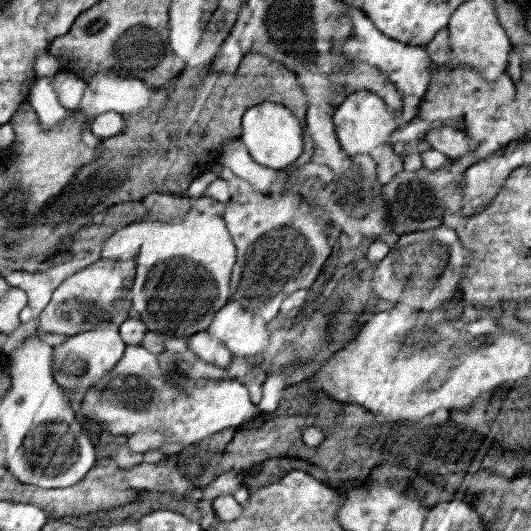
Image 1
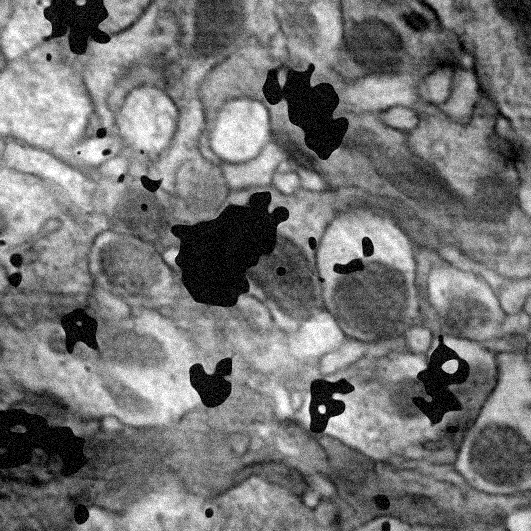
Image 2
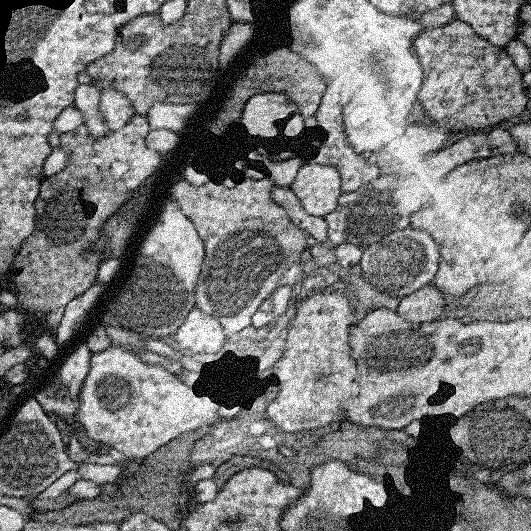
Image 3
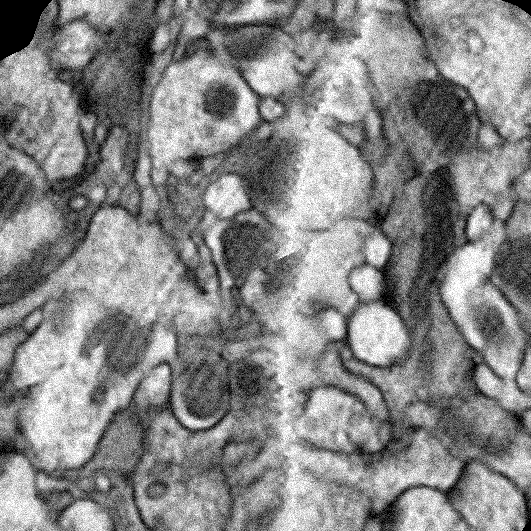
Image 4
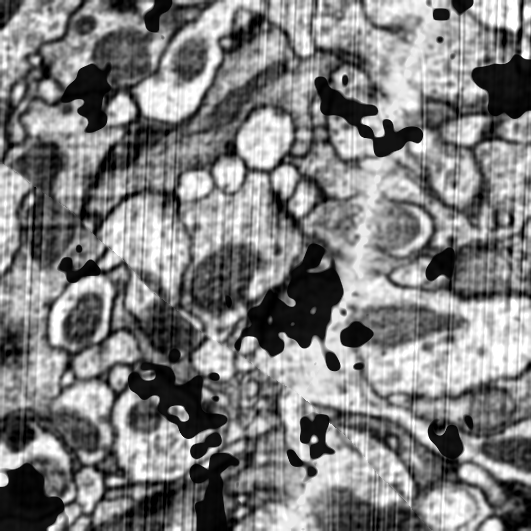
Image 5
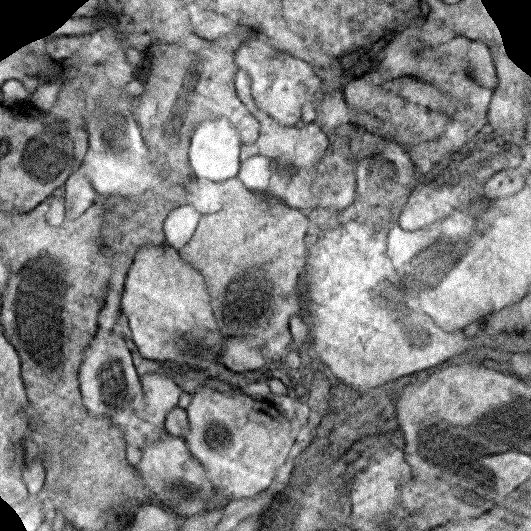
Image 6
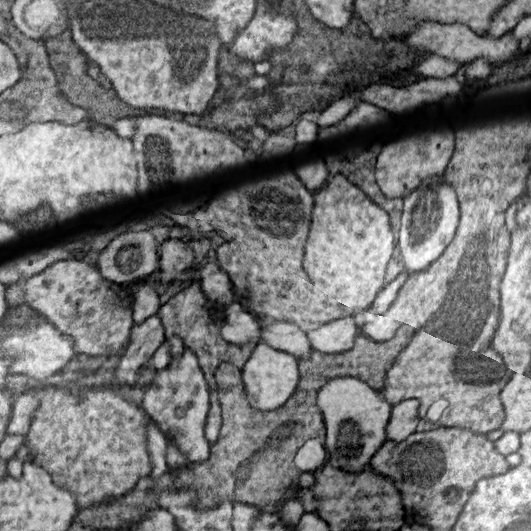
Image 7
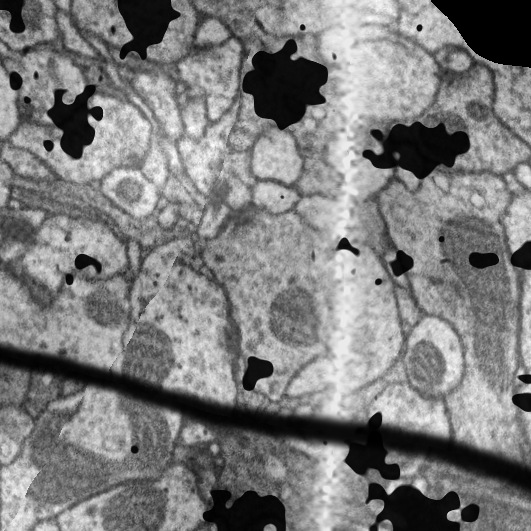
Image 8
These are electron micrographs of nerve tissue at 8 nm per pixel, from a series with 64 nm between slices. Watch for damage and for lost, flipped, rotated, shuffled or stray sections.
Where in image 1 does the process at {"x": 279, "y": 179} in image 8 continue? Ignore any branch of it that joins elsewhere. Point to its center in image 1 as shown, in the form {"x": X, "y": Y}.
{"x": 275, "y": 139}

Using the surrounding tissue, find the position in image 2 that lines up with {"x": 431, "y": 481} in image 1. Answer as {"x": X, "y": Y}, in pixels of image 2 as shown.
{"x": 119, "y": 487}

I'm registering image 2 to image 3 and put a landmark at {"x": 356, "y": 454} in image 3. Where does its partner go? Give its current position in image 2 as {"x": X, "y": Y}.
{"x": 172, "y": 452}

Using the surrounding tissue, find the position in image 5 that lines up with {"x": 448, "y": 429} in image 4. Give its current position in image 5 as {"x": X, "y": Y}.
{"x": 305, "y": 25}

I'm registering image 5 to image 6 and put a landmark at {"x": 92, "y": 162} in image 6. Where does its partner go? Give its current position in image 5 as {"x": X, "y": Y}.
{"x": 152, "y": 86}

